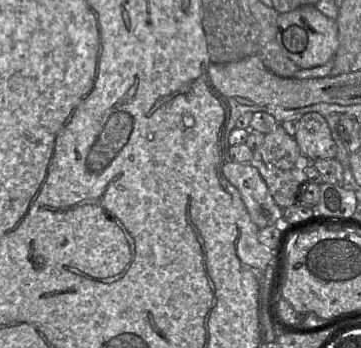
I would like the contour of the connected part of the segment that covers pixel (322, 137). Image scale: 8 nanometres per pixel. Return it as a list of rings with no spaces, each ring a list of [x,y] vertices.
[[[320,113],[304,114],[299,120],[294,138],[301,153],[310,161],[336,157],[337,145],[328,122]]]

